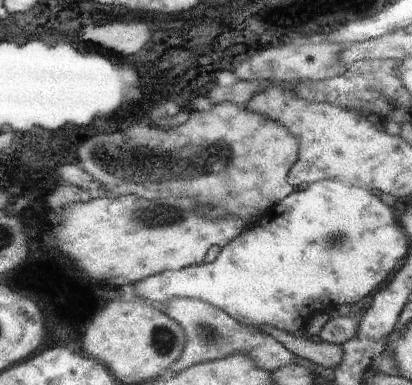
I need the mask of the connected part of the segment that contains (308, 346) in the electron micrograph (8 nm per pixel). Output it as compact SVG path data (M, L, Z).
M256 327L264 333L268 333L284 344L292 351L294 356L306 358L318 366L332 368L339 365L343 357L343 348L340 345L333 345L318 338L311 338L304 333L292 334L281 331L276 327Z

